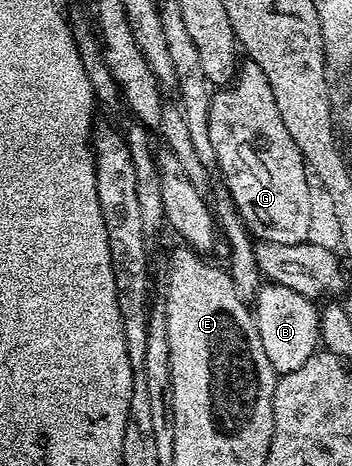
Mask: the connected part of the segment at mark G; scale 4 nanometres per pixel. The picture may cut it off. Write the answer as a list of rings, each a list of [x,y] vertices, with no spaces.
[[[250,59],[244,60],[244,65],[242,62],[236,68],[234,85],[235,89],[216,88],[209,103],[209,140],[213,142],[213,151],[217,151],[215,164],[218,172],[223,172],[222,184],[230,196],[231,204],[239,212],[252,238],[290,245],[308,240],[312,236],[310,234],[312,182],[309,180],[309,166],[303,160],[297,143],[293,143],[293,138],[289,136],[285,123],[281,123],[281,111],[277,111],[273,87],[269,87],[269,79],[265,79],[261,67],[257,67],[257,63]]]

